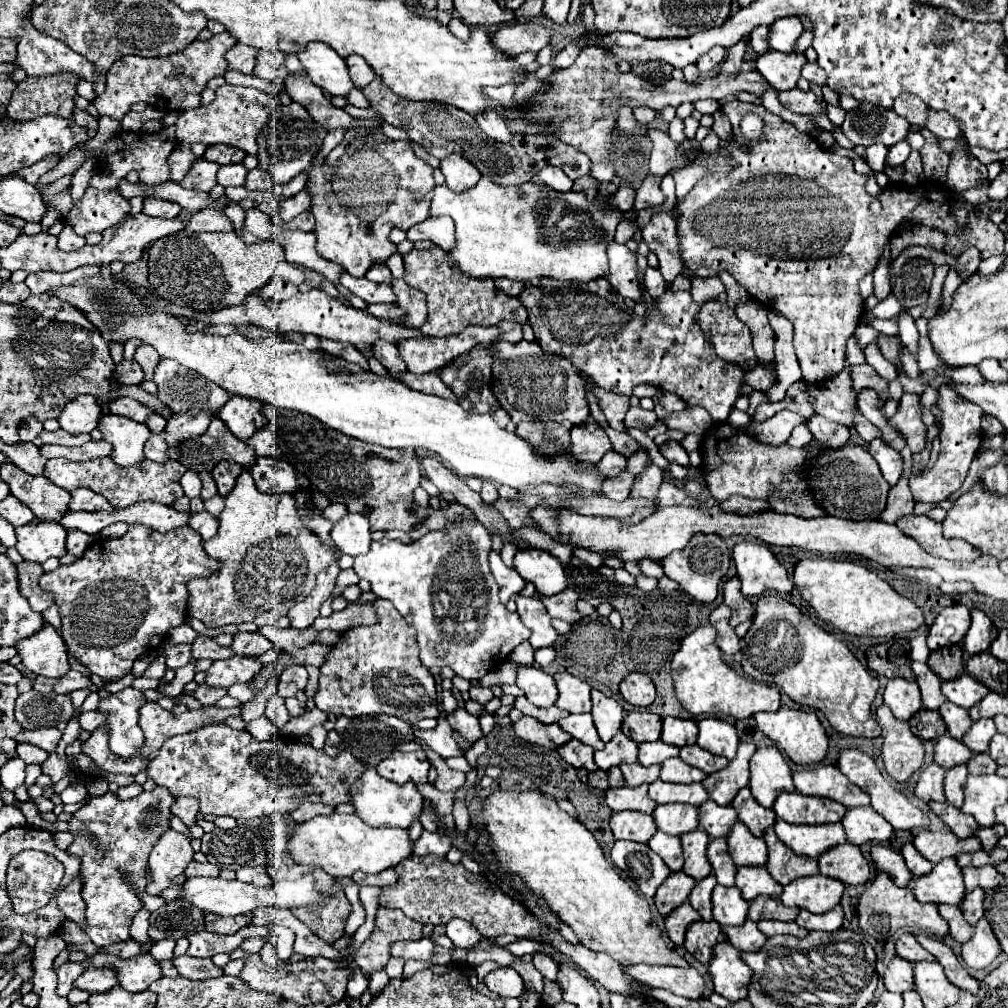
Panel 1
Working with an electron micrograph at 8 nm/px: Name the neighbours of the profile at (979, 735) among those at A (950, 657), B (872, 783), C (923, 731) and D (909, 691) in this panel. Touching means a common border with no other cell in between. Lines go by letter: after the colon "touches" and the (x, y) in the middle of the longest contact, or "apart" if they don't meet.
A: apart
B: apart
C: apart
D: apart

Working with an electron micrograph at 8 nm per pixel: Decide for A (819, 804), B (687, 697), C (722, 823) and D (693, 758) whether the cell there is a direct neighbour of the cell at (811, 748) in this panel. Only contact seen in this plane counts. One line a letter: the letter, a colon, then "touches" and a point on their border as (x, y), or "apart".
A: apart
B: touches (766, 711)
C: apart
D: apart

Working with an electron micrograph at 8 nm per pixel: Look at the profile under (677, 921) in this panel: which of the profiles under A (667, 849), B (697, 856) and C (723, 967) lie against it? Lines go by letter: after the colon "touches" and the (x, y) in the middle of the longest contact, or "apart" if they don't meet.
A: apart
B: apart
C: apart

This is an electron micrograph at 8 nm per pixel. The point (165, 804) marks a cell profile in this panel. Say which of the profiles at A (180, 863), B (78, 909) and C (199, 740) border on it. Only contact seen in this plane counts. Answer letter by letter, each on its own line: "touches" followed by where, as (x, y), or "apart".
A: touches (155, 844)
B: touches (84, 903)
C: touches (168, 790)

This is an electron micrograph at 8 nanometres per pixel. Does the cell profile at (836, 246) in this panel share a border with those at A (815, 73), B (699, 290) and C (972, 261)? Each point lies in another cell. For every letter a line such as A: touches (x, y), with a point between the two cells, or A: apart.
A: apart
B: touches (704, 276)
C: touches (972, 246)

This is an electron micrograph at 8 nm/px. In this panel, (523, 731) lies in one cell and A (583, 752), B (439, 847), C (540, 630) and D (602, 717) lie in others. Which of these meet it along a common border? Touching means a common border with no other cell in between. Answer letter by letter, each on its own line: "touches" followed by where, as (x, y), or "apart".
A: touches (563, 742)
B: apart
C: apart
D: apart

